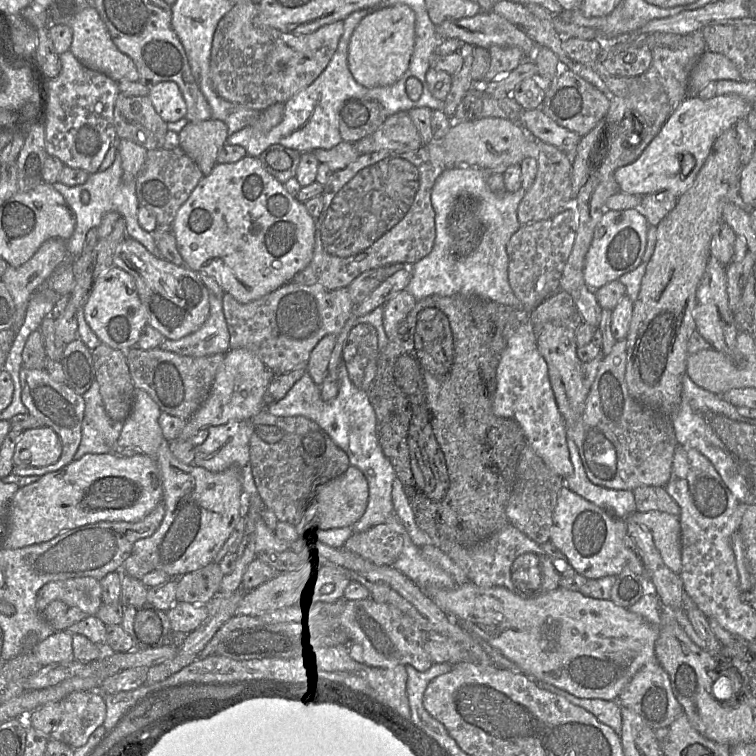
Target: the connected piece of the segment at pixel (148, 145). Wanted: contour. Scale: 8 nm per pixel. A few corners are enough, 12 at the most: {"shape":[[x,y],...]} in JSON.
{"shape":[[118,94],[118,139],[163,148],[167,123],[148,96]]}

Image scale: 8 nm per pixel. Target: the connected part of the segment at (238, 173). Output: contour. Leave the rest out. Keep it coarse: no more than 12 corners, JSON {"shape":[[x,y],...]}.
{"shape":[[259,157],[217,162],[171,226],[241,303],[313,257],[316,219]]}

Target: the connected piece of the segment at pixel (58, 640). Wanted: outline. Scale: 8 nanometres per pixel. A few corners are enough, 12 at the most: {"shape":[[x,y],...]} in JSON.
{"shape":[[57,631],[33,650],[42,666],[74,660],[72,634]]}

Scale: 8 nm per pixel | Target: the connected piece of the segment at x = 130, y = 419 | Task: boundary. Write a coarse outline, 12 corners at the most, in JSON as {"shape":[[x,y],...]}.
{"shape":[[135,389],[117,447],[137,447],[156,459],[165,440],[161,413]]}

